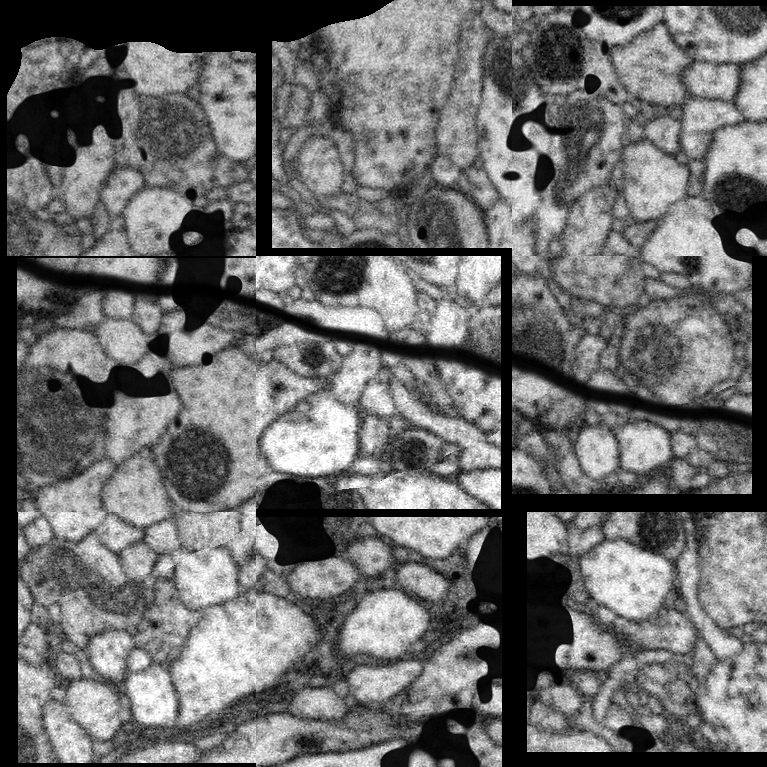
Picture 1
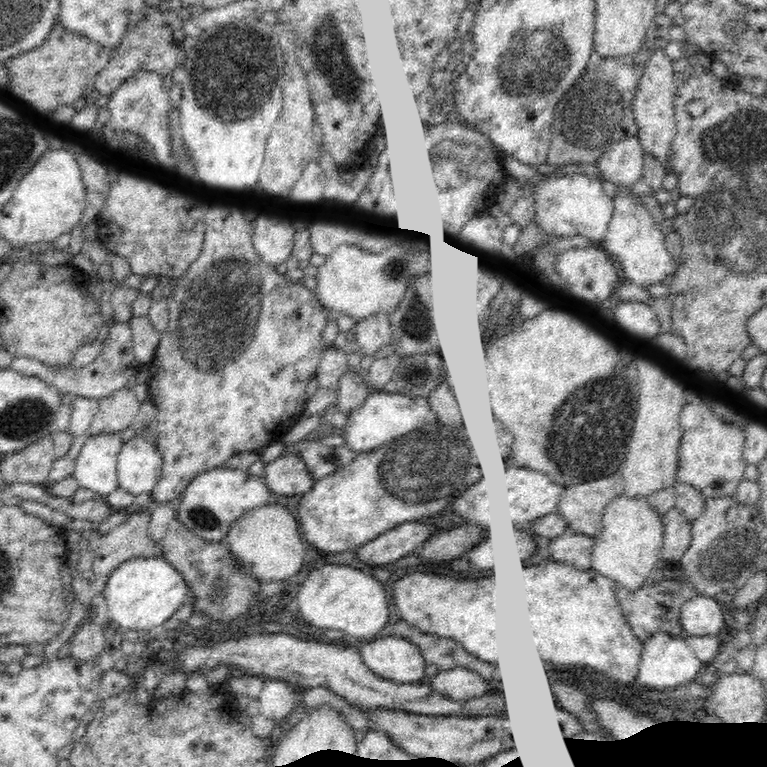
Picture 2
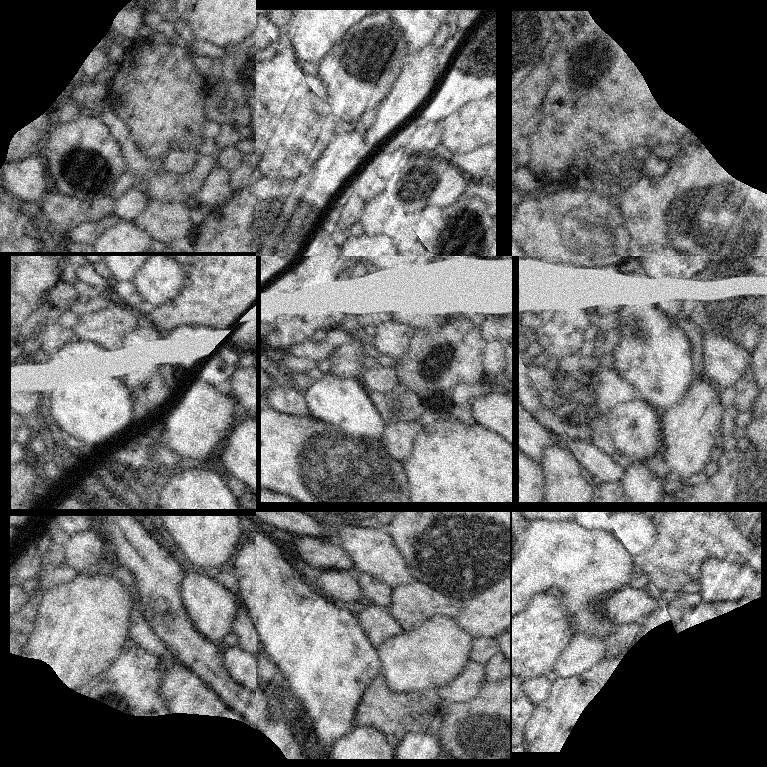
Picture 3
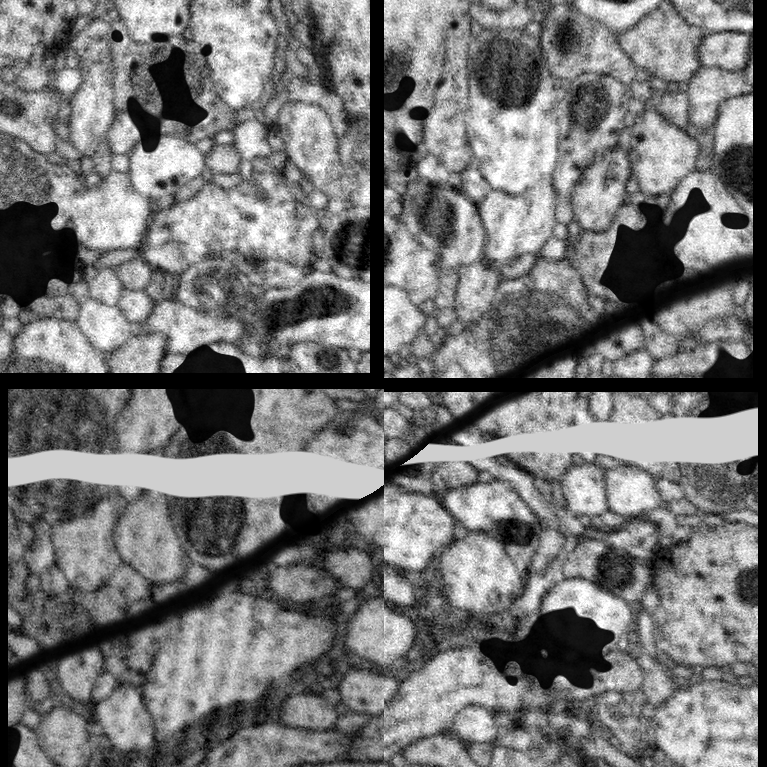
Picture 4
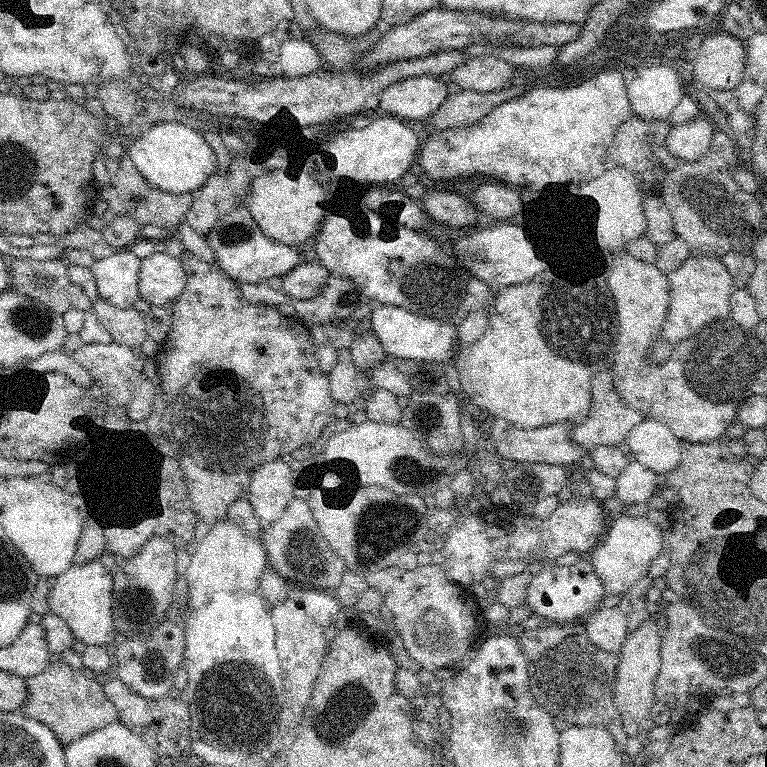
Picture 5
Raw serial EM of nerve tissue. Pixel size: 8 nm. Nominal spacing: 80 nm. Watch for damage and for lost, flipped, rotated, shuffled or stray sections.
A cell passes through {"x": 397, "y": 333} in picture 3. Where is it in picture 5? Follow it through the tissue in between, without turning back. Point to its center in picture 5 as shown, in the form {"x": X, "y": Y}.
{"x": 383, "y": 406}

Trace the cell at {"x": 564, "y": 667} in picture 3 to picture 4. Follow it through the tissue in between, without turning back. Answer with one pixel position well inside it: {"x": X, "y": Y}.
{"x": 40, "y": 554}

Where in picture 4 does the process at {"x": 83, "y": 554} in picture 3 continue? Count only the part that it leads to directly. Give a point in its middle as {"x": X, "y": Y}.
{"x": 476, "y": 725}

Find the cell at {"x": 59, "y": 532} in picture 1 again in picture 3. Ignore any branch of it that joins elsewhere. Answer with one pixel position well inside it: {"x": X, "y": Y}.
{"x": 533, "y": 638}

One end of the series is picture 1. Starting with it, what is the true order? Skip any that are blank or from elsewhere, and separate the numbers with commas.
1, 4, 5, 2, 3

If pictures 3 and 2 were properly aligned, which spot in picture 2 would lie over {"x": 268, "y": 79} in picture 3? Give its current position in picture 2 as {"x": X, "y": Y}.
{"x": 122, "y": 200}

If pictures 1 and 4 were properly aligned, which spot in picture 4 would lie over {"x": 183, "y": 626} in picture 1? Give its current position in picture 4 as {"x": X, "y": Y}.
{"x": 149, "y": 645}

